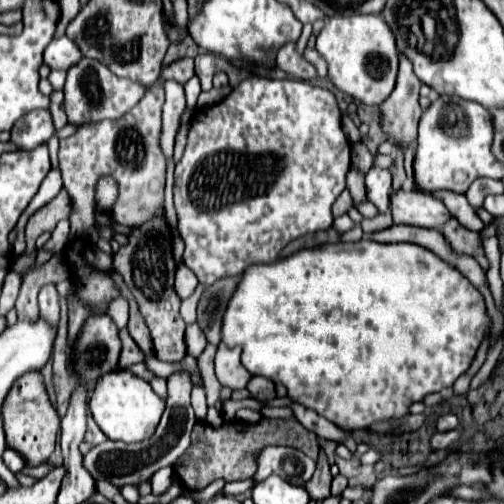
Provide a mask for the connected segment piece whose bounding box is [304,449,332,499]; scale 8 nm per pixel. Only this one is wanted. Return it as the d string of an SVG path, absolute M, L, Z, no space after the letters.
M320 449L320 455L318 455L318 463L316 463L316 471L314 475L306 481L306 491L312 499L320 499L320 497L328 497L330 495L330 481L332 481L332 475L330 475L330 465L328 465L328 459L324 455L324 451Z

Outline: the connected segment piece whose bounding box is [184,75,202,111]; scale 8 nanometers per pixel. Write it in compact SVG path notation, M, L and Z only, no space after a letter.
M194 75L186 85L184 85L184 91L186 91L186 107L190 107L192 111L196 109L196 101L198 101L198 95L200 95L200 81L198 77Z

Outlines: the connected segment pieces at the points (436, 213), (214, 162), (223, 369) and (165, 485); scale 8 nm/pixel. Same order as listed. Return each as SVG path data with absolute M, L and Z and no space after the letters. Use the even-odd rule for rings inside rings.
M398 189L390 195L390 209L394 223L416 225L426 229L442 229L450 217L446 205L432 193L420 193L416 189ZM420 195L420 197L414 197Z
M252 77L242 81L224 101L212 105L212 107L202 107L194 113L190 133L188 133L188 145L182 155L182 161L176 163L176 173L174 173L174 205L178 211L178 231L186 243L184 249L184 265L194 271L198 281L204 287L210 287L214 281L228 277L228 275L242 275L248 267L254 263L274 263L278 259L278 253L294 239L306 235L306 233L316 233L332 227L332 203L338 199L338 195L346 189L346 173L350 169L350 143L342 131L340 123L340 109L336 103L336 97L322 87L310 85L306 81L298 79L264 79L264 77ZM276 191L282 197L282 203L278 209L264 211L262 201L258 205L250 207L252 199L264 197L266 193Z
M224 343L218 345L216 353L216 377L228 389L244 389L252 375L240 363L240 347L226 347Z
M168 467L168 469L162 469L162 471L158 471L152 479L150 479L150 483L152 483L152 493L154 495L162 495L166 489L170 489L170 485L174 483L174 471Z

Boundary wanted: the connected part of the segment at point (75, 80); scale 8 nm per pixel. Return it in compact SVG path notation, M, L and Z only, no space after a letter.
M84 57L68 71L64 85L64 113L68 115L68 123L76 127L84 123L98 123L104 119L120 119L144 97L146 91L146 85L140 85L132 79L120 79L106 65Z

